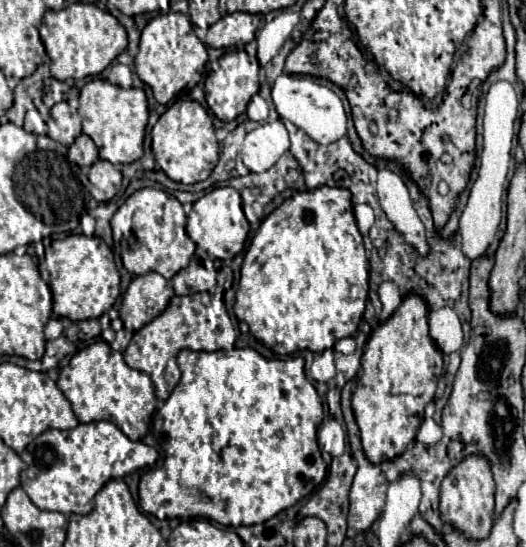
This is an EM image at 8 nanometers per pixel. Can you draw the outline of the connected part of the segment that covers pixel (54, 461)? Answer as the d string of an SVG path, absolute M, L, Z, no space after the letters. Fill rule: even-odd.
M92 421L90 423L79 423L78 427L68 431L60 429L48 429L48 431L44 431L40 437L36 437L26 447L26 451L22 453L22 459L28 465L28 469L22 471L22 483L20 483L20 487L26 491L26 495L32 499L32 503L38 509L57 511L63 514L88 515L92 511L92 507L94 507L94 503L92 503L94 495L110 479L124 477L128 473L134 473L136 469L154 465L156 459L158 459L158 451L154 447L142 443L142 441L130 441L110 421ZM48 471L52 471L52 479L56 479L56 475L60 475L60 479L56 479L56 483L52 483L52 491L48 491Z

